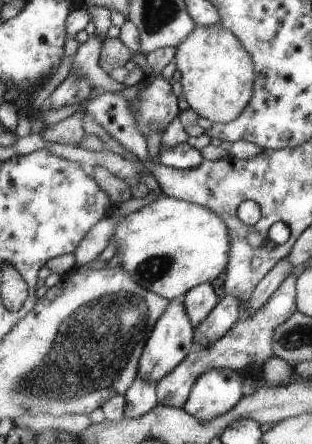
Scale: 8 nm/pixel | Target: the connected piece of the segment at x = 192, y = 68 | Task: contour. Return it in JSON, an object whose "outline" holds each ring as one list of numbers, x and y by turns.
{"outline":[[219,22,215,25,196,25,176,48,174,62,181,72,178,88,189,108,200,117,211,120,213,125,238,119,254,96,254,80,257,77,250,53,243,48,238,37]]}

